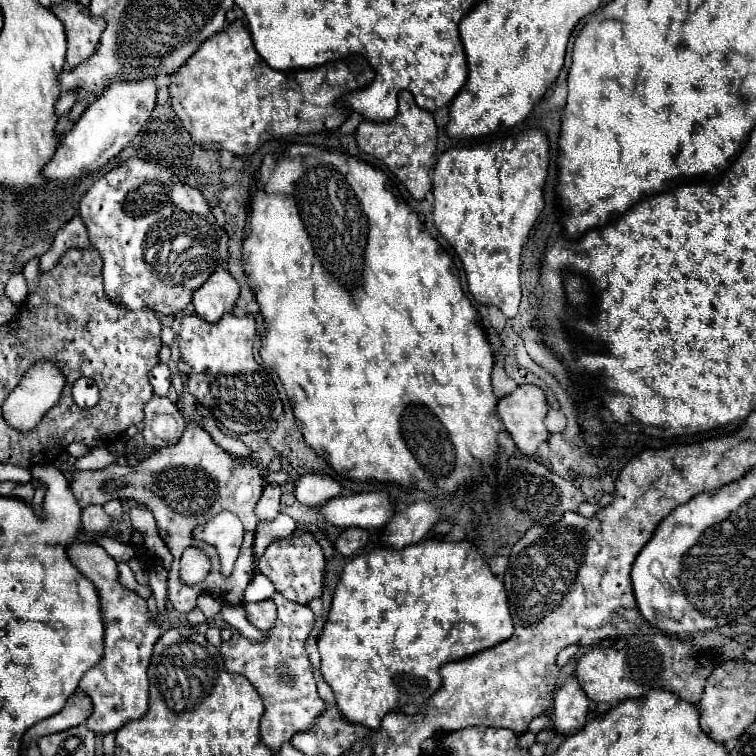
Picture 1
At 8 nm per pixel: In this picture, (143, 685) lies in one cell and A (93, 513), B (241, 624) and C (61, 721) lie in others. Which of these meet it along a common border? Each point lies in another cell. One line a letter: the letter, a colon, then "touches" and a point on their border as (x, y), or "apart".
A: touches (87, 540)
B: apart
C: touches (91, 703)

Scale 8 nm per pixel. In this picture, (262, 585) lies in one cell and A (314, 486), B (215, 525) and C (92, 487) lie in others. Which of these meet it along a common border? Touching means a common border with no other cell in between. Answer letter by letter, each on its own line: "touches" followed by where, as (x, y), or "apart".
A: apart
B: apart
C: touches (247, 586)

